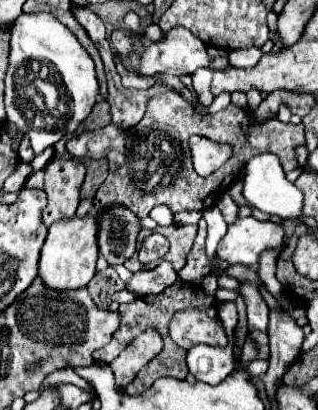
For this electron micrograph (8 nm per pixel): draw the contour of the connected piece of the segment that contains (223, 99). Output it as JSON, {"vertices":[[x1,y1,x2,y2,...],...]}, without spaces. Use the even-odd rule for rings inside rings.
{"vertices":[[194,93,194,97,196,97,196,101,198,101,198,105,202,107,202,111,204,113,216,113,220,111,220,109,224,109,228,103,230,103,230,95,228,93,220,93,218,97,215,97,212,104,210,106,203,105,199,99,198,96]]}

